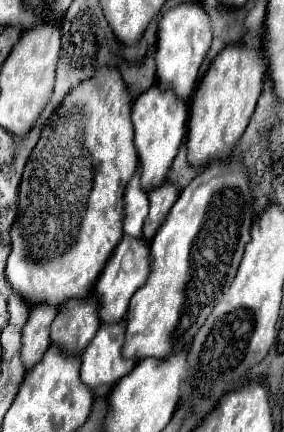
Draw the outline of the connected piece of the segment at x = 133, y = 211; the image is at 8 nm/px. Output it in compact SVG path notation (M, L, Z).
M140 169L132 175L124 191L124 233L142 237L142 225L148 215L148 197L140 185Z

